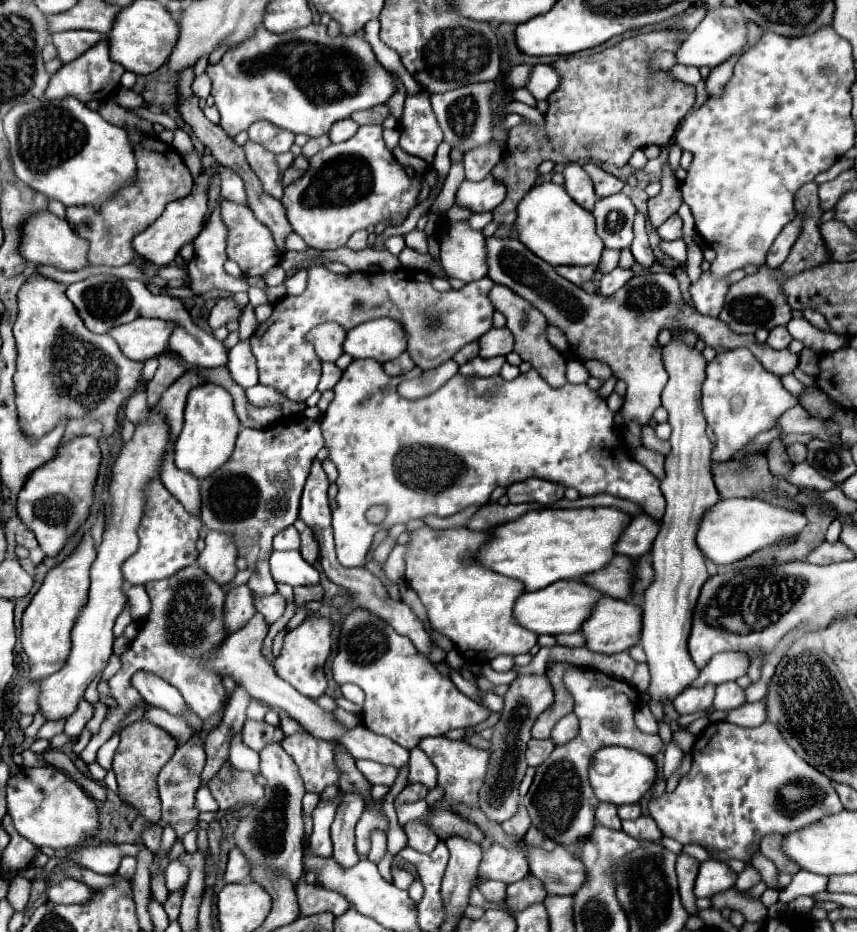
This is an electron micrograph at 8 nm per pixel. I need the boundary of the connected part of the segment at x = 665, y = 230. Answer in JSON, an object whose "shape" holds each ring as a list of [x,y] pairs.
{"shape":[[[678,213],[670,215],[660,227],[658,227],[658,235],[664,239],[664,241],[676,241],[676,239],[682,239],[682,219]]]}

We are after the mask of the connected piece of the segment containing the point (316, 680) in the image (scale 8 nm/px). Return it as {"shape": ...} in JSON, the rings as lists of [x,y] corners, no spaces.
{"shape":[[[312,615],[312,619],[306,619],[300,627],[286,633],[284,647],[274,663],[276,675],[280,679],[284,679],[286,683],[290,683],[298,693],[302,693],[310,699],[318,699],[326,691],[326,675],[324,675],[322,667],[324,667],[324,663],[330,655],[330,647],[332,647],[330,633],[332,633],[332,623],[322,615]]]}

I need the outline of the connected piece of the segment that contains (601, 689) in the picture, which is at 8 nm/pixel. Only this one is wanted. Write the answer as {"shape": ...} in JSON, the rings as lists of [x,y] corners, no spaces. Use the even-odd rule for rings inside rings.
{"shape":[[[574,669],[566,673],[564,681],[566,689],[570,689],[574,697],[574,713],[580,719],[580,733],[572,741],[558,745],[552,755],[536,769],[534,783],[530,785],[522,803],[526,805],[534,827],[538,827],[548,839],[556,841],[558,845],[568,847],[582,843],[594,829],[594,809],[598,801],[586,777],[592,755],[606,745],[620,745],[654,757],[662,749],[662,741],[658,747],[658,735],[646,735],[634,725],[638,693],[626,681],[606,677],[604,673],[594,673],[592,669]],[[608,719],[616,723],[618,731],[604,727],[604,721]]]}

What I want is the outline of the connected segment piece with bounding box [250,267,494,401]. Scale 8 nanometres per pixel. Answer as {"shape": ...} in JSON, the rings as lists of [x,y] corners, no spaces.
{"shape":[[[326,267],[308,269],[308,287],[302,295],[286,295],[274,305],[274,313],[252,335],[252,353],[258,361],[260,383],[272,385],[292,401],[306,401],[316,391],[321,377],[321,362],[306,340],[306,333],[324,323],[336,321],[346,331],[370,321],[372,317],[390,317],[398,321],[408,339],[408,355],[422,369],[434,369],[450,359],[466,343],[478,341],[492,327],[494,307],[488,301],[492,279],[484,277],[468,283],[464,289],[440,293],[432,287],[426,271],[360,271],[338,275]]]}

